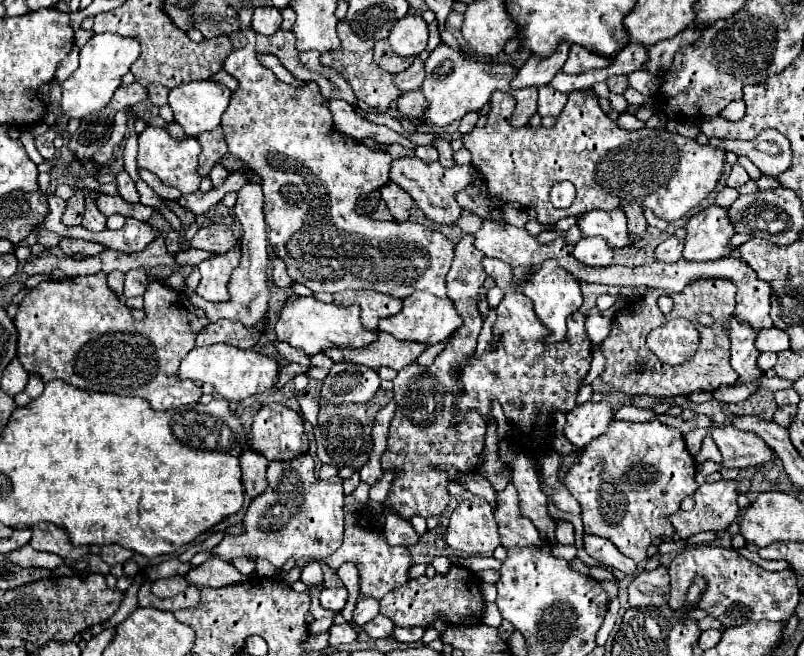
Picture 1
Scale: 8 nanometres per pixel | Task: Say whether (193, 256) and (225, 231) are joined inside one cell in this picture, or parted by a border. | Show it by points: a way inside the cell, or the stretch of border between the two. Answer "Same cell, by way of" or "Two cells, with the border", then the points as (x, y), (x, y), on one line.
Two cells, with the border (189, 246), (193, 248), (203, 249), (209, 252), (214, 252), (216, 255)

